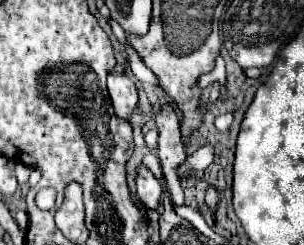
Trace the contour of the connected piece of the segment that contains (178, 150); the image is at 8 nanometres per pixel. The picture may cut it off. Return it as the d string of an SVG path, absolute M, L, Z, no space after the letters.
M170 104L162 106L156 112L156 126L158 126L158 158L164 172L166 190L174 204L184 204L182 194L182 178L178 176L178 166L186 160L186 150L180 140L180 120Z

